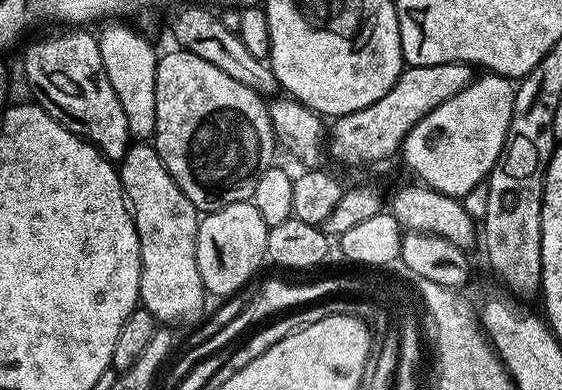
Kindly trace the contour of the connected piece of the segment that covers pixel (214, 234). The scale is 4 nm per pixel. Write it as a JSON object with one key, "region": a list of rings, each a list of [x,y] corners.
{"region":[[[251,200],[230,203],[230,207],[222,207],[213,213],[203,214],[196,226],[196,258],[198,271],[202,275],[202,283],[209,294],[216,297],[228,297],[236,293],[256,272],[260,264],[266,261],[266,239],[270,226],[258,215],[258,207],[252,205]]]}

